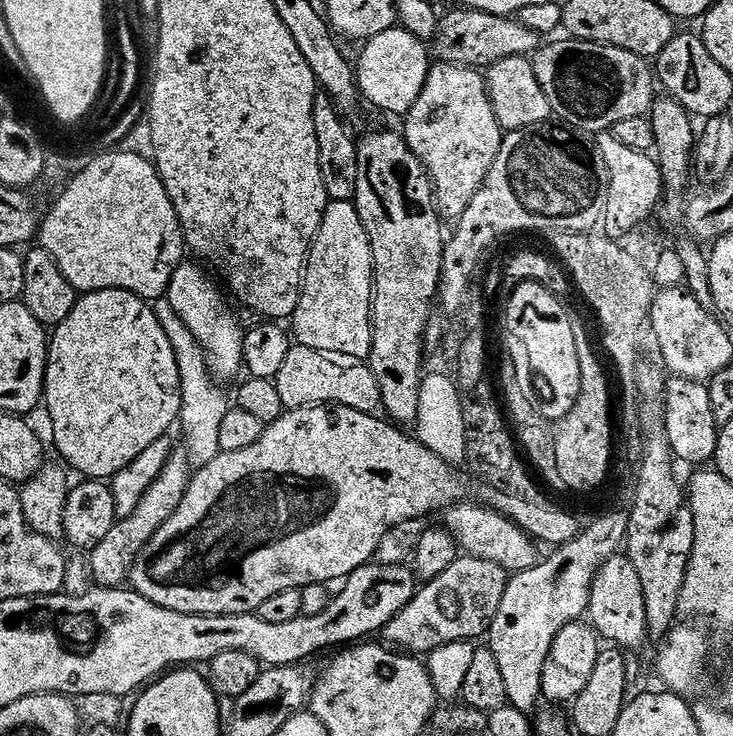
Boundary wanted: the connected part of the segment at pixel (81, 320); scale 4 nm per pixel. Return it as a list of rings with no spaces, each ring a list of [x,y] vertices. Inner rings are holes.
[[[107,288],[101,292],[81,295],[76,301],[74,310],[70,310],[70,318],[66,318],[66,322],[55,325],[54,331],[51,333],[42,404],[45,409],[48,407],[48,416],[52,419],[52,440],[56,443],[61,458],[65,460],[63,463],[72,472],[73,470],[81,472],[81,477],[90,480],[108,482],[115,478],[119,472],[133,467],[137,463],[135,460],[147,448],[154,447],[167,434],[171,424],[173,427],[179,421],[180,407],[182,406],[182,386],[178,374],[178,362],[174,358],[174,346],[170,346],[170,338],[166,338],[166,330],[162,330],[162,322],[158,322],[155,307],[141,296],[136,296],[133,292],[127,292],[121,288]]]

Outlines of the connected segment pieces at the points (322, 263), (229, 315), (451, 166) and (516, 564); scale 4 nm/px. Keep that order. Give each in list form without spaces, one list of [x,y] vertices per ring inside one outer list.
[[[351,200],[331,201],[308,250],[300,304],[290,318],[295,343],[302,348],[337,352],[367,361],[372,352],[373,291],[372,247],[356,205]]]
[[[188,262],[181,263],[175,274],[172,275],[166,299],[170,302],[170,306],[174,306],[174,314],[178,314],[178,318],[182,318],[182,322],[186,322],[186,326],[194,334],[196,341],[204,347],[204,357],[208,360],[208,371],[217,381],[225,382],[224,380],[234,379],[244,368],[244,334],[246,328],[245,325],[240,325],[239,318],[228,309],[228,304],[224,301],[225,293],[223,291],[220,293],[216,289],[217,281],[215,279],[212,281],[207,276],[209,273],[203,267],[200,268],[195,268]]]
[[[440,62],[429,67],[426,86],[402,124],[404,140],[432,179],[437,212],[445,221],[459,220],[494,166],[505,137],[488,97],[485,77],[475,67],[461,64]]]
[[[458,502],[445,511],[443,525],[455,538],[457,547],[469,556],[498,563],[509,573],[525,571],[538,561],[537,545],[516,523],[482,504]]]

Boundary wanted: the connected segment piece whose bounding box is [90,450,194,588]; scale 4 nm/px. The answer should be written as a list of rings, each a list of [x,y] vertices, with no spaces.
[[[183,450],[170,453],[168,461],[162,466],[159,465],[156,479],[145,487],[138,506],[131,509],[127,514],[121,515],[119,519],[117,519],[116,525],[110,530],[110,534],[106,534],[106,538],[102,538],[102,542],[98,542],[98,546],[91,549],[92,580],[95,581],[97,585],[105,588],[119,588],[129,583],[132,574],[132,565],[135,564],[136,559],[140,557],[141,550],[147,546],[150,542],[150,538],[154,538],[156,531],[168,521],[170,514],[174,514],[178,510],[178,506],[182,506],[182,498],[186,494],[188,483],[192,481],[193,475],[194,470],[188,461],[188,453]]]

